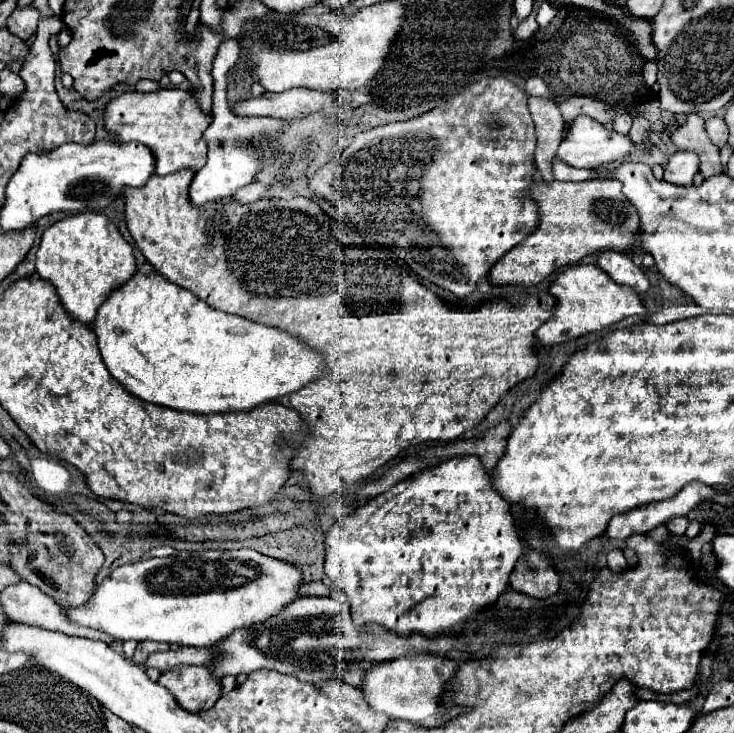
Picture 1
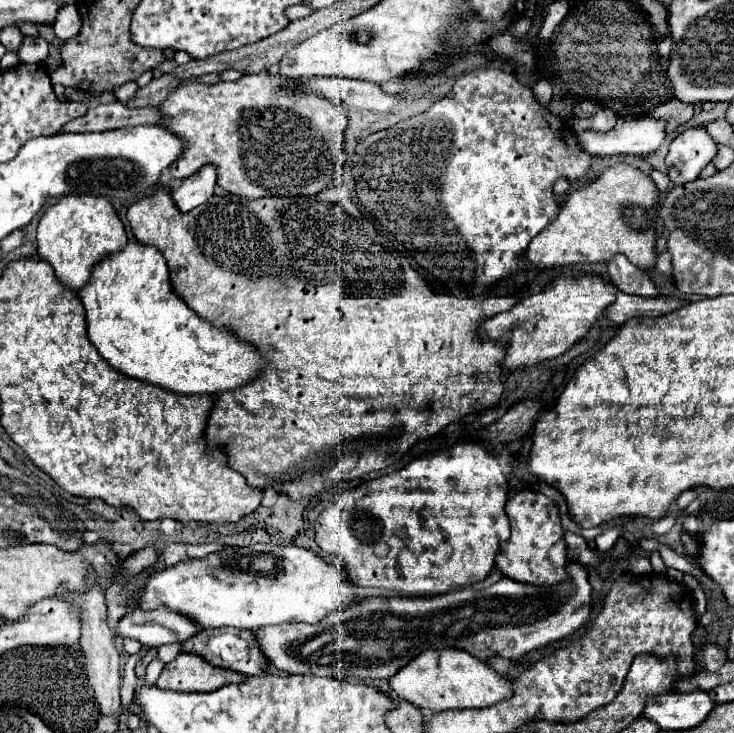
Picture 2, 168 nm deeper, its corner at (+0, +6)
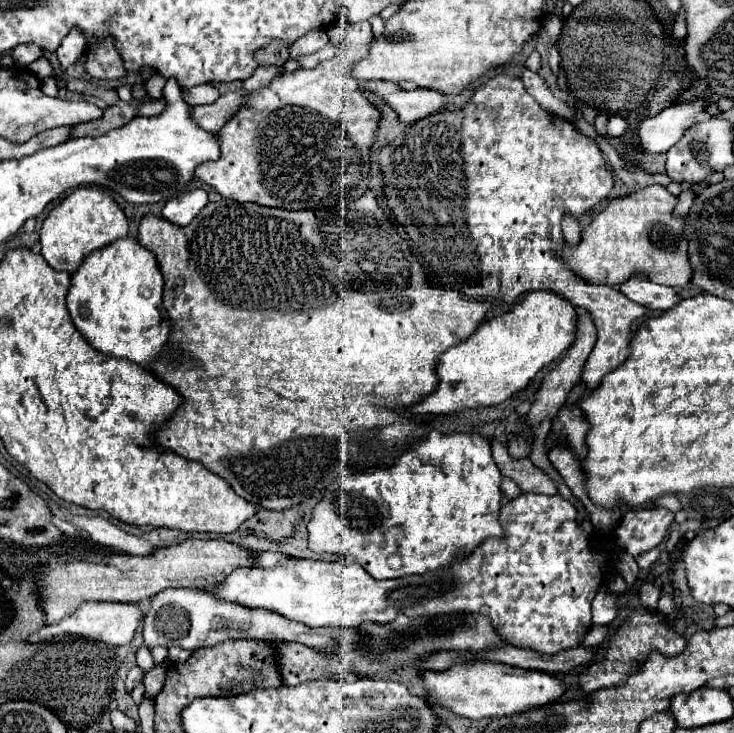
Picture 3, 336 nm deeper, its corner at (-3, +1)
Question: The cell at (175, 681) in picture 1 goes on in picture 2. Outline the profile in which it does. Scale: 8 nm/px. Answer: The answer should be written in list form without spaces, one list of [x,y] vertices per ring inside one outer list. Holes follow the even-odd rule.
[[[178,654],[164,666],[156,684],[174,692],[212,692],[244,678],[246,676],[240,676],[238,672],[216,668],[198,656]]]

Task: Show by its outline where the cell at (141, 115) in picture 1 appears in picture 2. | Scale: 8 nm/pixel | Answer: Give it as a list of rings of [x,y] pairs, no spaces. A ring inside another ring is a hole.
[[[260,72],[242,76],[238,82],[202,84],[198,80],[190,80],[174,88],[168,98],[156,106],[160,112],[160,126],[186,142],[182,156],[170,166],[172,178],[184,180],[196,174],[204,164],[216,164],[218,184],[226,192],[244,198],[306,196],[332,186],[338,172],[334,154],[344,150],[342,136],[348,124],[346,110],[342,104],[320,100],[320,96],[292,96],[292,92],[280,92],[284,84],[288,84],[288,80],[282,80],[282,76],[268,76],[266,72]]]

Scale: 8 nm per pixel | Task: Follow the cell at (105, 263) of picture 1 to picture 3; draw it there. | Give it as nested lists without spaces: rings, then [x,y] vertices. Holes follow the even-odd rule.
[[[77,187],[69,193],[57,207],[51,209],[41,225],[41,255],[55,271],[73,273],[81,265],[83,257],[101,249],[115,239],[125,237],[129,231],[129,221],[123,209],[115,203],[109,191],[93,187]]]

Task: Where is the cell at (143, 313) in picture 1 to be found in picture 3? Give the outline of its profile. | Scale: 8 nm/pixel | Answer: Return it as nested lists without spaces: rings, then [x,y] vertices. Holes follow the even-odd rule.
[[[123,237],[113,241],[111,245],[89,253],[77,271],[71,273],[71,285],[67,293],[67,309],[79,333],[101,353],[125,357],[135,361],[141,367],[149,367],[153,359],[163,357],[165,361],[173,361],[175,353],[167,345],[169,337],[169,321],[163,313],[163,275],[159,273],[157,261],[153,253],[149,253],[143,245],[139,245],[131,237]]]

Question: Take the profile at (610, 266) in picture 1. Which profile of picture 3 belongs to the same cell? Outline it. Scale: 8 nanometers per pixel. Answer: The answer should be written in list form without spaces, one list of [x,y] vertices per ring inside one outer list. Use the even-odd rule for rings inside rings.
[[[631,277],[619,287],[619,291],[651,311],[669,311],[681,301],[673,287],[665,287],[643,277]]]

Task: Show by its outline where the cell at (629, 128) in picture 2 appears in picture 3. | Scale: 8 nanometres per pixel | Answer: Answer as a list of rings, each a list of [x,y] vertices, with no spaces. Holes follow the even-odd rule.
[[[697,97],[685,103],[673,103],[659,115],[649,117],[639,127],[641,147],[649,153],[669,151],[683,133],[697,121],[697,115],[707,109],[707,99]]]

